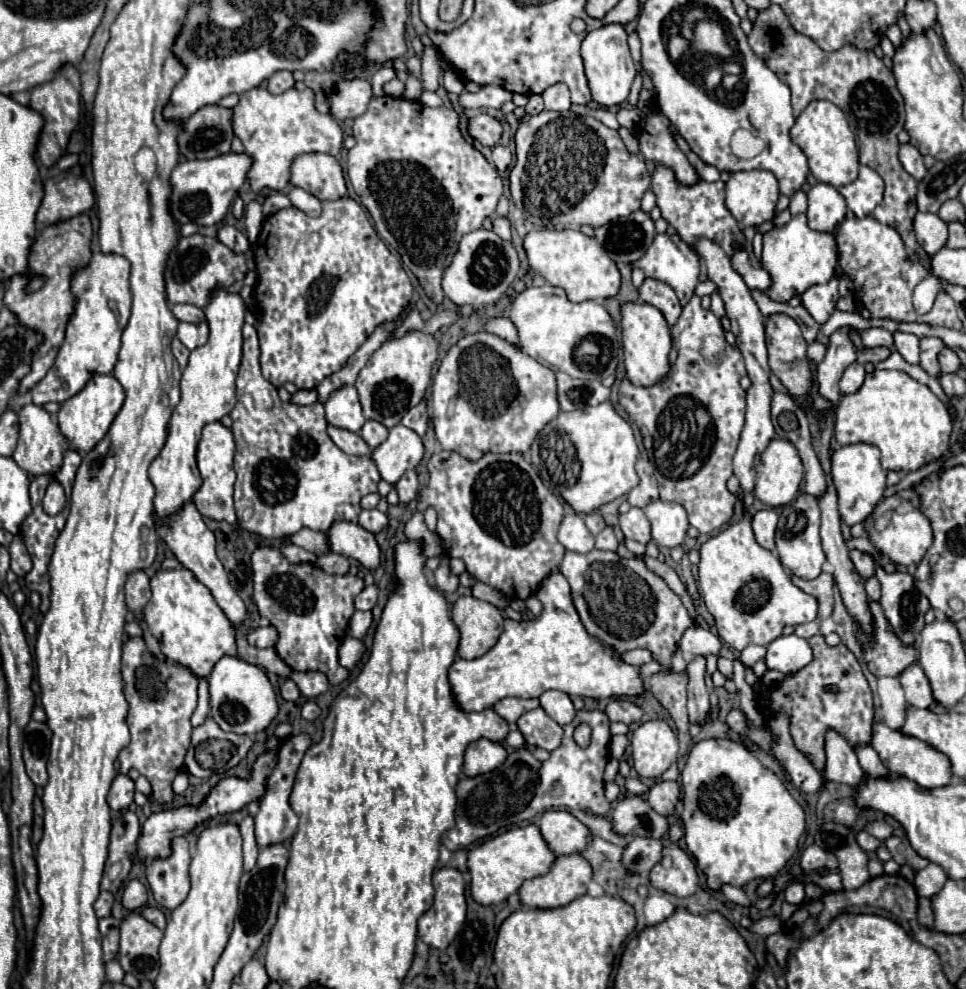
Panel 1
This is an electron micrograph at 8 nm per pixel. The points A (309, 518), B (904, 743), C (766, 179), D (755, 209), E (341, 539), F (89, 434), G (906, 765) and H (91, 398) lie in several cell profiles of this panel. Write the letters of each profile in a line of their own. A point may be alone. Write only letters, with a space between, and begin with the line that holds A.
A
B G
C D
E
F H

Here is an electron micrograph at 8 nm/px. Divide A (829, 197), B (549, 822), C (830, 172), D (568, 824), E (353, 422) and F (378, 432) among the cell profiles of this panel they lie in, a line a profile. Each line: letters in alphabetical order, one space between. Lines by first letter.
A
B D
C
E
F

